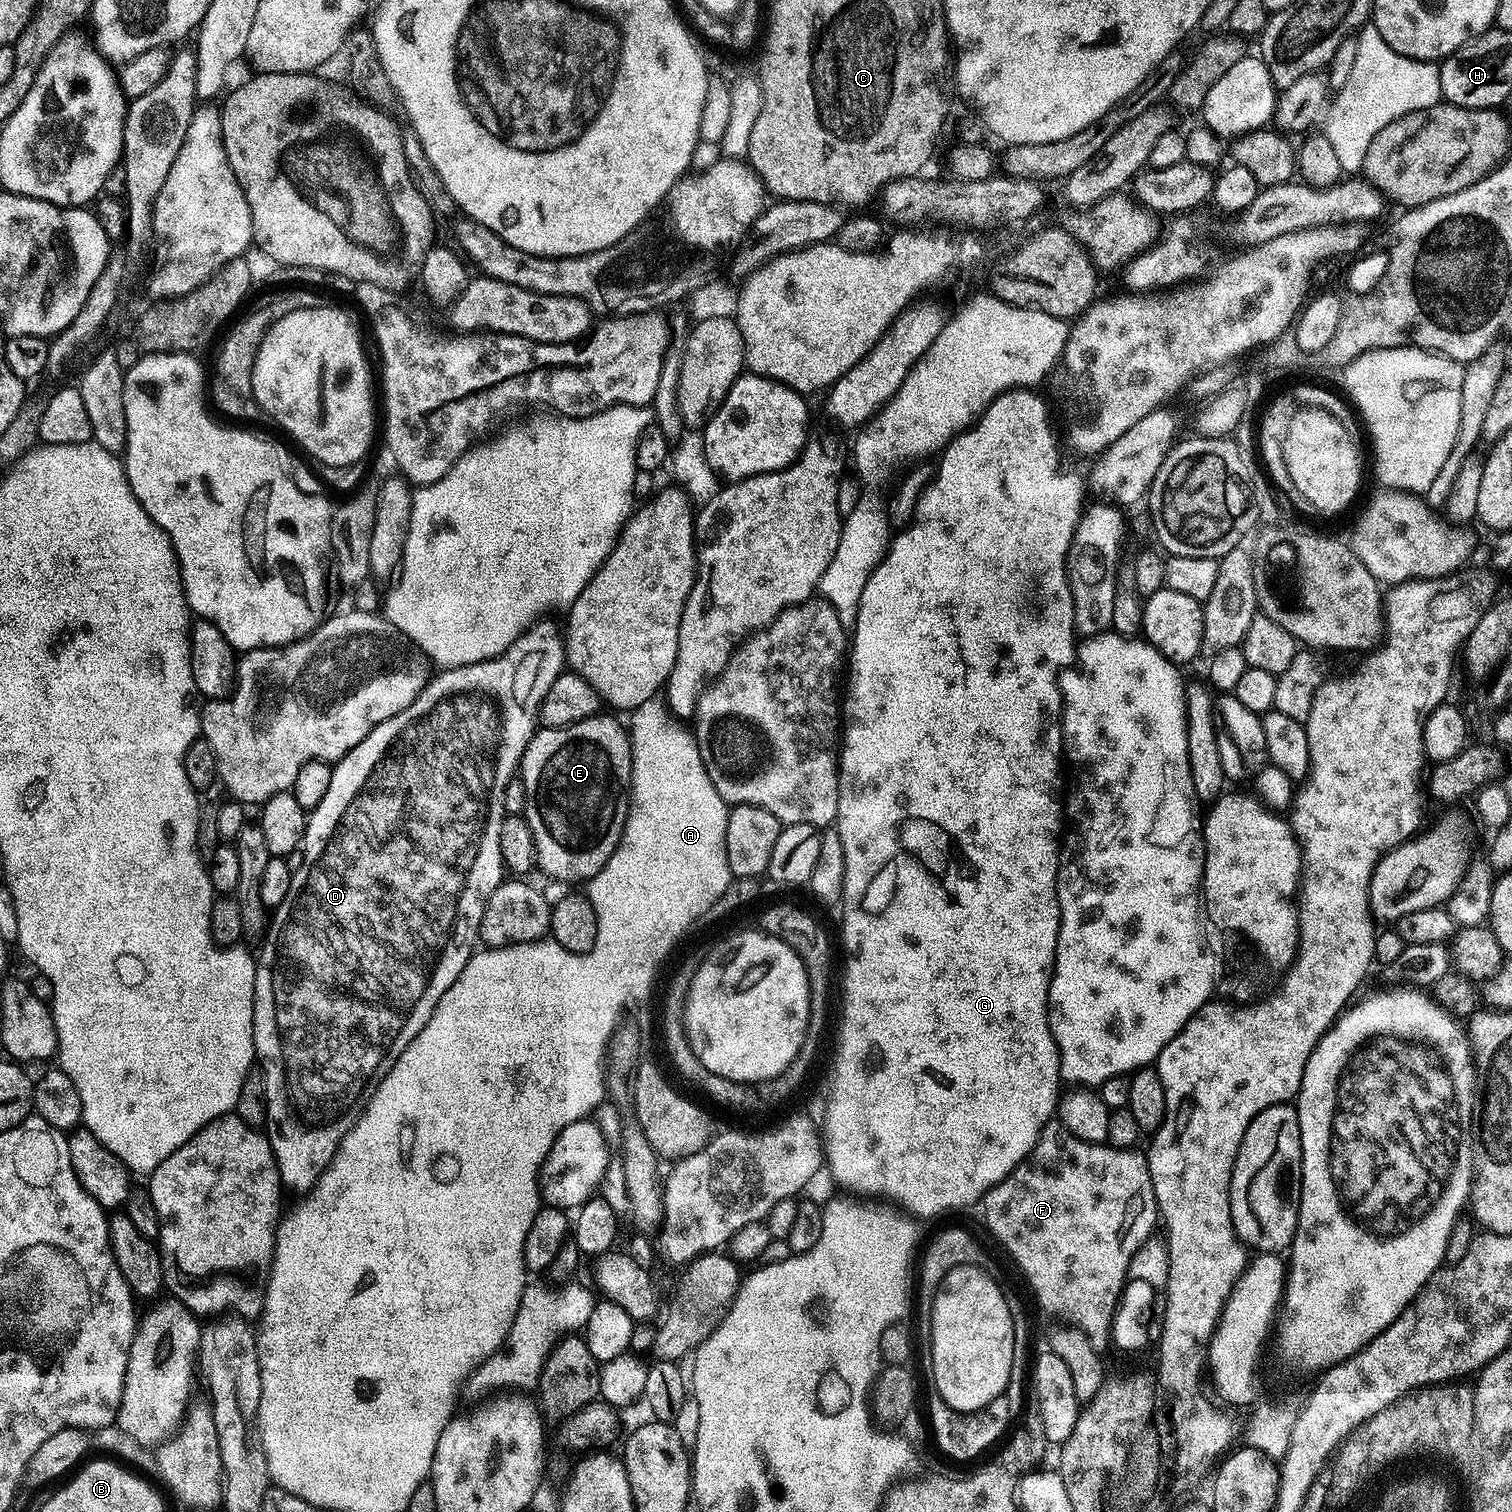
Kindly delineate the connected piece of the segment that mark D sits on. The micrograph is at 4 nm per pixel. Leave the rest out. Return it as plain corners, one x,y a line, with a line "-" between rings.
537,622
533,624
518,639
511,641
508,647
504,649
503,656
497,656
495,660
483,660
470,666
450,668
441,671
439,673
441,676
436,677
435,675
420,691
418,698
414,698
414,702
410,702
410,706
406,706
406,710
402,710
398,714
394,714
394,718
386,718
386,722
374,726
374,730
370,730
370,734
366,734
366,738
362,738
362,742
358,742
358,746
354,746
354,750
350,750
343,758
335,761
332,777
330,778
330,786
326,789
326,795
323,796
322,802
318,802
316,808
311,809
308,816
308,825
304,827
304,842
302,845
304,857
298,866
298,872
292,874
290,890
286,893
286,898
271,913
270,923
267,925
266,935
263,937
263,939
265,938
264,949
261,950
260,956
258,952
256,977
254,978
254,1030
252,1033
254,1034
258,1068
264,1078
264,1099
268,1101
266,1135
270,1146
274,1150
280,1183
285,1189
293,1188
294,1191
300,1192
299,1194
306,1194
318,1182
318,1178
328,1169
329,1162
334,1158
334,1154
340,1145
340,1139
352,1129
356,1119
364,1113
364,1108
368,1105
368,1099
374,1094
374,1090
382,1082
382,1078
386,1078
386,1074
392,1069
394,1062
398,1062
402,1050
406,1050
406,1046
410,1046
412,1039
424,1029
430,1014
434,1014
434,1006
438,1006
438,998
442,998
442,994
446,994
446,990
450,990
450,986
454,986
458,974
462,974
466,962
477,947
480,923
482,922
482,914
486,910
486,902
490,898
490,894
494,894
494,890
506,876
504,859
500,849
500,831
506,815
504,811
504,791
507,790
509,782
517,775
520,760
524,756
524,748
532,740
533,732
537,731
538,711
542,698
546,696
546,690
550,690
550,686
554,686
556,677
565,671
566,668
561,629
559,627
556,629
554,625
548,623

